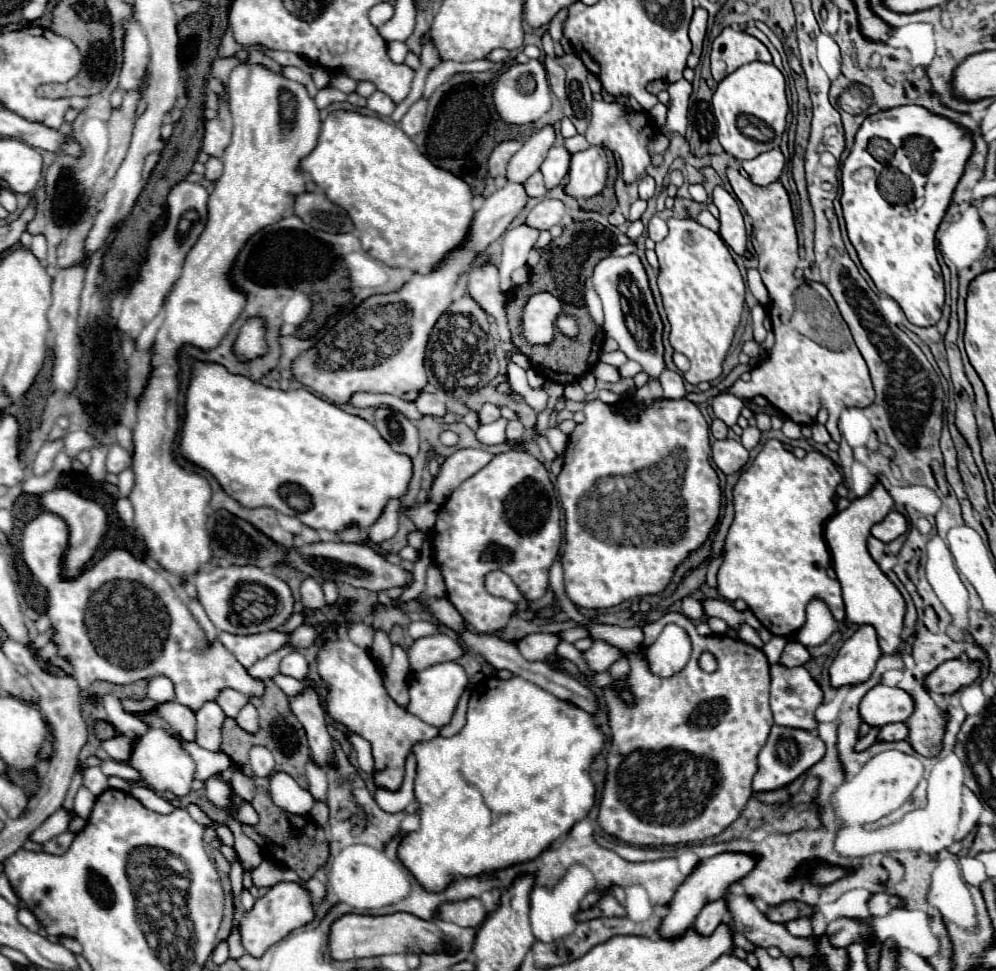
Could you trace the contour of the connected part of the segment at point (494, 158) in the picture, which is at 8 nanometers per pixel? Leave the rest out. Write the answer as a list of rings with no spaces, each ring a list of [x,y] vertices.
[[[520,140],[500,142],[500,144],[492,150],[492,154],[490,154],[490,158],[488,158],[488,174],[490,174],[492,178],[504,176],[504,174],[506,174],[506,164],[508,164],[508,160],[510,160],[520,148],[522,148],[522,142],[520,142]]]

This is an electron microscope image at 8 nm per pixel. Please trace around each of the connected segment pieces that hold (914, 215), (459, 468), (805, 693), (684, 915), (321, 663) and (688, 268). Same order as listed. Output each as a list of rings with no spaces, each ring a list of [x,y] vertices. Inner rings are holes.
[[[898,106],[868,116],[854,136],[848,158],[842,162],[840,204],[848,238],[874,286],[896,300],[908,322],[916,326],[934,326],[942,316],[944,280],[936,258],[934,234],[946,206],[950,206],[950,194],[962,176],[966,158],[970,158],[970,148],[970,134],[958,124],[948,122],[948,118],[932,116],[922,106]],[[870,138],[882,138],[894,146],[894,156],[886,166],[896,168],[912,182],[916,198],[924,198],[920,208],[892,206],[880,196],[876,186],[878,162],[866,152]]]
[[[472,448],[454,452],[454,456],[448,456],[440,464],[440,474],[434,480],[432,490],[430,490],[430,496],[432,496],[430,500],[442,506],[446,498],[452,494],[452,490],[458,488],[466,478],[470,478],[470,474],[476,474],[482,466],[486,466],[490,458],[492,454],[484,450],[472,450]]]
[[[772,666],[770,670],[772,686],[770,686],[770,708],[774,712],[774,722],[780,726],[790,728],[802,728],[802,730],[816,730],[814,722],[814,710],[822,704],[822,690],[812,680],[806,668],[784,668],[784,666]]]
[[[718,854],[718,856],[702,862],[696,868],[696,872],[690,874],[682,882],[682,886],[676,890],[674,898],[670,900],[668,914],[662,918],[662,924],[660,924],[660,930],[658,930],[660,938],[666,938],[666,940],[682,938],[686,934],[686,930],[692,926],[692,922],[696,920],[696,916],[700,914],[700,910],[708,902],[714,902],[714,900],[722,898],[722,894],[726,894],[730,884],[744,878],[752,868],[754,868],[754,858],[750,854]]]
[[[348,626],[338,628],[338,640],[328,642],[318,654],[318,672],[322,680],[330,686],[326,708],[328,714],[348,726],[352,732],[360,734],[372,744],[374,754],[374,780],[378,786],[388,790],[398,790],[404,780],[404,766],[410,746],[420,740],[430,740],[438,736],[438,728],[422,722],[402,706],[398,706],[384,688],[382,674],[368,652],[358,648],[348,638]]]
[[[668,218],[666,224],[668,236],[656,244],[654,252],[660,264],[658,290],[670,324],[668,342],[690,360],[690,370],[682,374],[688,384],[712,382],[722,374],[722,362],[740,324],[746,282],[716,232],[690,218]]]

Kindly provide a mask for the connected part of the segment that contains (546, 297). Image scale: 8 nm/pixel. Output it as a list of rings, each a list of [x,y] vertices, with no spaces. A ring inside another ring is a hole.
[[[534,294],[522,314],[522,326],[524,326],[524,338],[530,344],[546,344],[552,342],[554,334],[554,322],[560,314],[560,300],[552,294]]]

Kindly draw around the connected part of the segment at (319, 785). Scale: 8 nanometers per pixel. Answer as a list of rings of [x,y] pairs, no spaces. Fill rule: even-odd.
[[[308,760],[308,764],[306,764],[306,776],[308,776],[308,784],[310,784],[312,796],[316,800],[326,800],[326,790],[328,790],[326,768],[316,764],[314,760]]]

